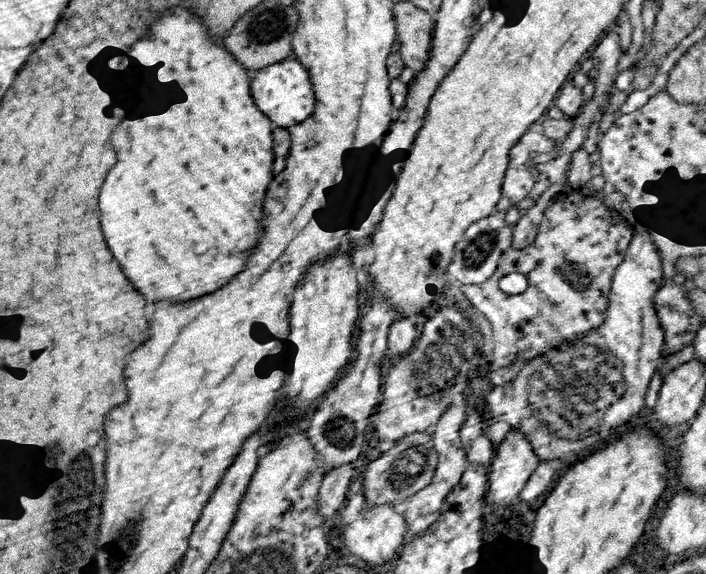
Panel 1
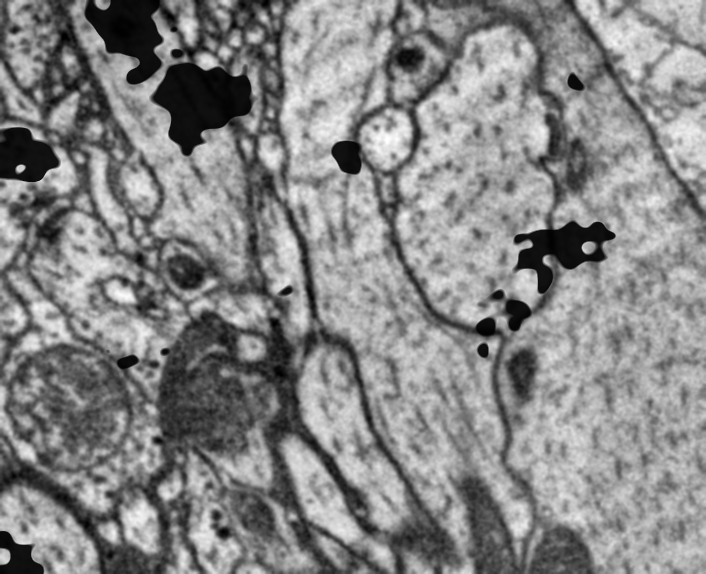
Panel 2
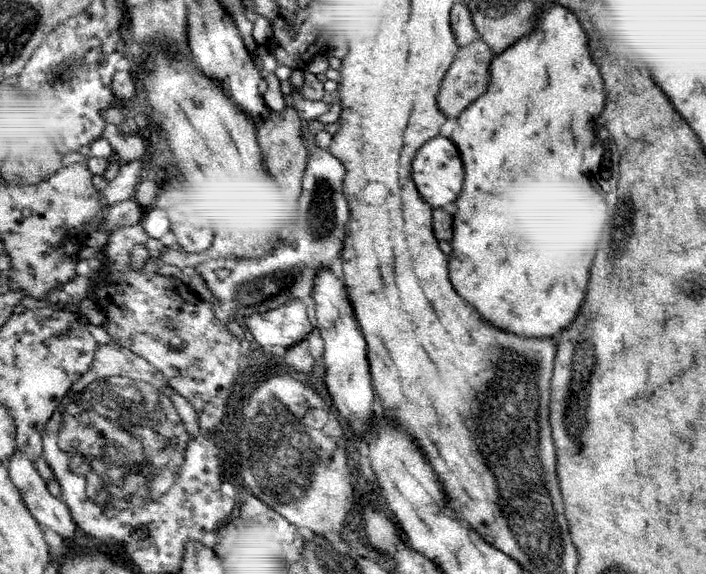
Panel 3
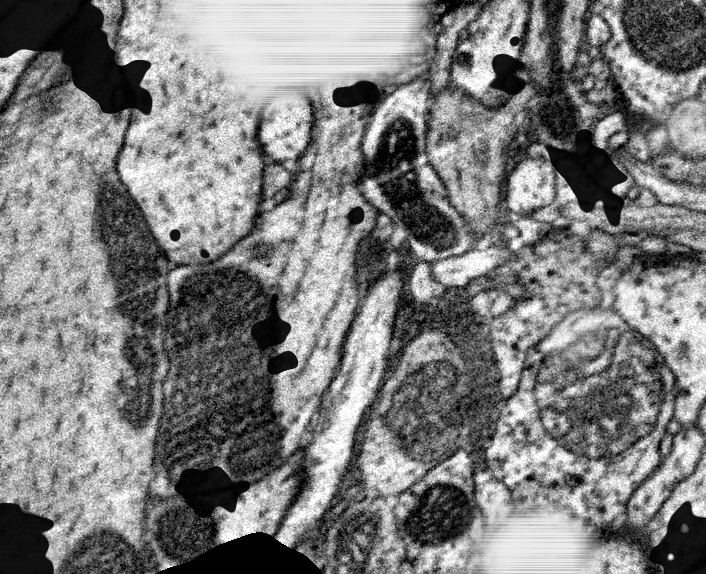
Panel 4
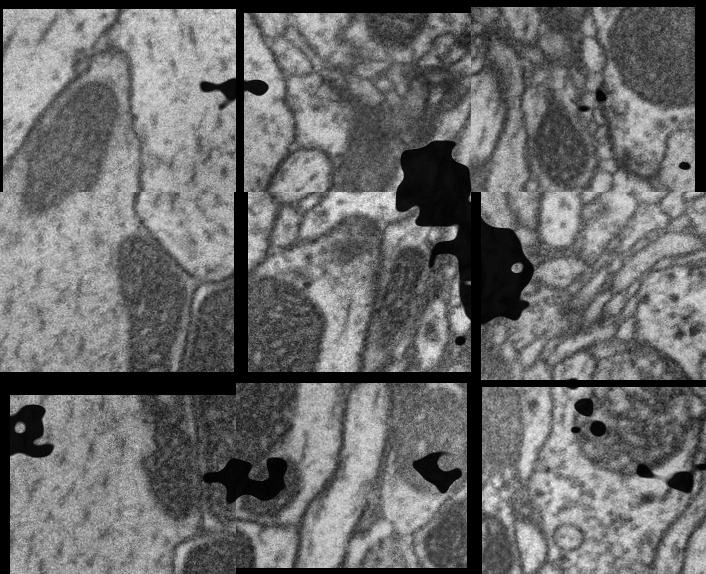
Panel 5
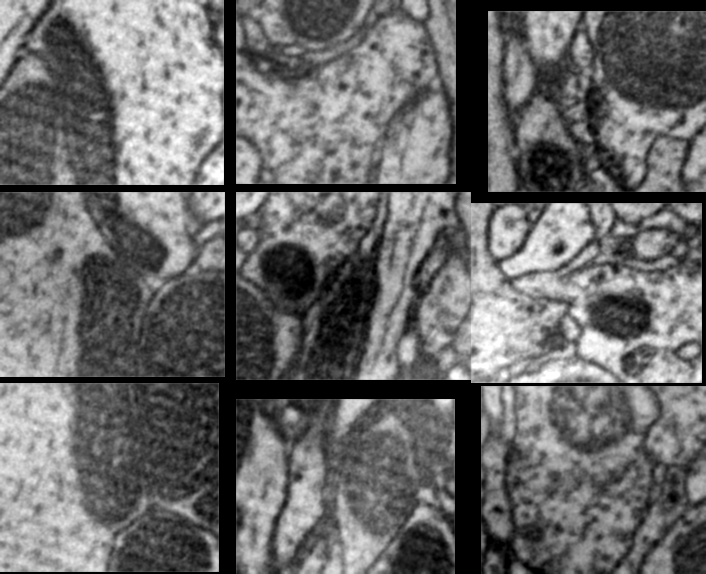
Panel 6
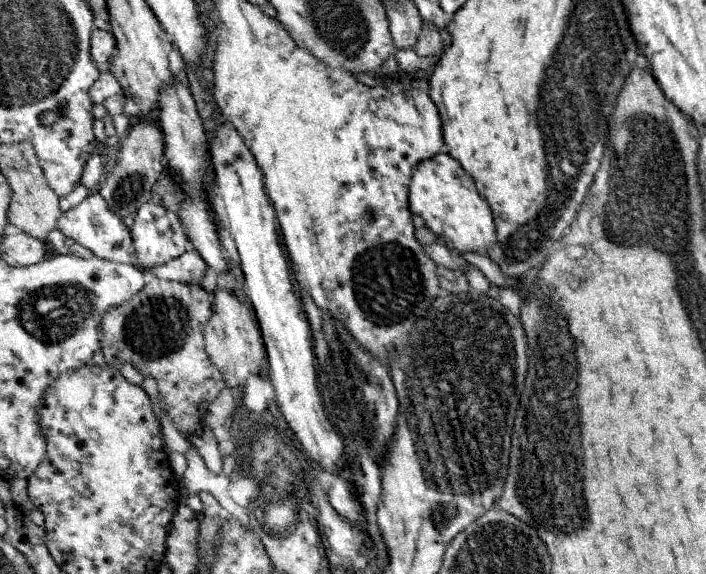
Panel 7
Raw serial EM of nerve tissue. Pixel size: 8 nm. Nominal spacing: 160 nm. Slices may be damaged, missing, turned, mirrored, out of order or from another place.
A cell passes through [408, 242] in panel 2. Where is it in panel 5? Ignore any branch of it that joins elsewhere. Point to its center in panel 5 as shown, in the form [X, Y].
[206, 102]

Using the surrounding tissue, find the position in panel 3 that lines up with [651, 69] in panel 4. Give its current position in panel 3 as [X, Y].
[82, 119]

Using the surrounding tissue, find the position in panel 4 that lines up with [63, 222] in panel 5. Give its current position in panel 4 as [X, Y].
[43, 189]

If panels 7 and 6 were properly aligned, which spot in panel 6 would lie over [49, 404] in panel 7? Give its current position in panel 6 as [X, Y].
[633, 400]

